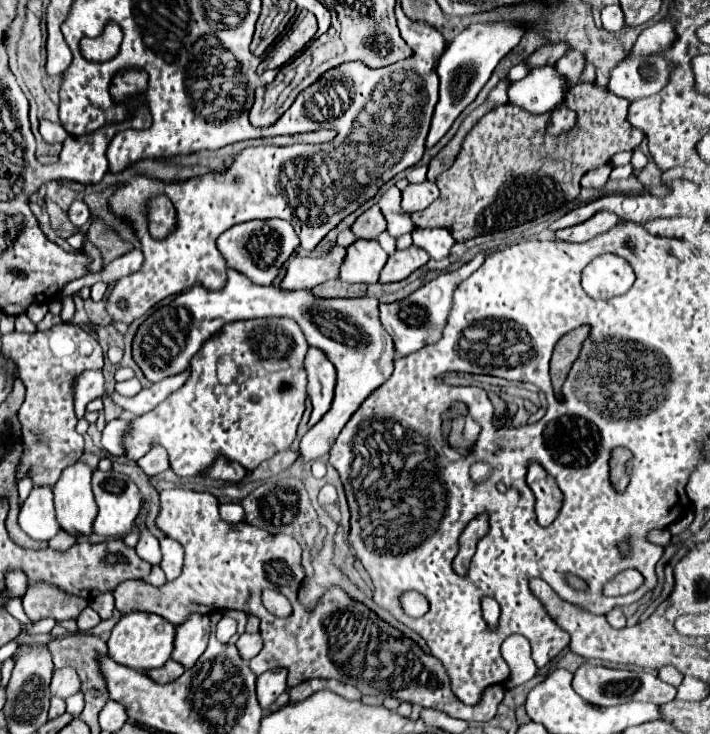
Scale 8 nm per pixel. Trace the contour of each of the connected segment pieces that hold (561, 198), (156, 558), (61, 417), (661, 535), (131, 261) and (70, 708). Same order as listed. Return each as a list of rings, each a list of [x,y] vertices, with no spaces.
[[[579,82],[569,90],[565,98],[567,106],[577,112],[577,126],[571,132],[555,138],[545,134],[545,120],[549,114],[533,116],[513,104],[503,104],[485,114],[477,122],[477,126],[467,134],[455,164],[447,172],[439,174],[439,178],[435,180],[441,190],[441,196],[425,210],[413,212],[413,224],[417,228],[447,228],[451,230],[451,236],[457,242],[465,242],[469,238],[491,234],[497,230],[509,230],[513,226],[535,220],[547,212],[553,212],[555,208],[573,200],[581,190],[579,180],[583,174],[607,164],[617,152],[637,148],[643,140],[643,132],[627,122],[629,102],[613,96],[609,90],[601,90],[595,84]]]
[[[141,530],[141,540],[135,546],[137,554],[147,560],[149,564],[159,564],[161,562],[161,550],[159,550],[159,540],[155,536],[151,536],[147,530]]]
[[[59,324],[47,332],[35,334],[11,332],[1,338],[1,346],[3,356],[15,366],[27,388],[25,402],[19,408],[23,458],[17,466],[17,480],[29,476],[33,486],[55,486],[61,472],[83,454],[83,436],[75,430],[77,416],[71,384],[79,372],[103,368],[101,346],[91,334],[75,324]]]
[[[651,530],[647,534],[647,540],[657,546],[667,546],[671,542],[671,534],[669,534],[669,530]]]
[[[133,248],[131,252],[127,252],[127,254],[119,256],[119,258],[115,258],[113,262],[109,262],[103,270],[99,270],[99,272],[95,272],[95,274],[89,274],[89,276],[83,276],[81,280],[69,282],[67,288],[61,290],[61,294],[57,296],[57,300],[61,300],[61,298],[67,296],[67,294],[73,296],[79,288],[83,288],[83,286],[91,286],[91,284],[95,284],[95,282],[111,284],[111,282],[115,282],[117,278],[123,278],[123,276],[127,276],[127,274],[137,272],[139,266],[141,266],[141,262],[143,262],[143,254],[141,254],[141,250]]]
[[[77,692],[75,696],[67,698],[67,714],[79,718],[81,710],[83,710],[83,692]]]

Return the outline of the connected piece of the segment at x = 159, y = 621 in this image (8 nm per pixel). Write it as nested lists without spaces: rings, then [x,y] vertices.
[[[147,612],[123,614],[109,636],[109,642],[107,642],[109,644],[109,656],[117,664],[129,666],[129,668],[139,670],[139,672],[161,668],[173,652],[173,636],[175,636],[173,624],[167,622],[165,618],[157,616],[157,614],[147,614]]]

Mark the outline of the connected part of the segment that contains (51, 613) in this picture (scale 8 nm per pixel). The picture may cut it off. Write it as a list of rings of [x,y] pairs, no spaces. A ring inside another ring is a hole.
[[[37,584],[23,596],[23,608],[33,624],[43,618],[55,618],[57,622],[77,620],[77,616],[87,606],[89,602],[83,598],[67,596],[61,592],[51,594],[51,586],[47,584]]]

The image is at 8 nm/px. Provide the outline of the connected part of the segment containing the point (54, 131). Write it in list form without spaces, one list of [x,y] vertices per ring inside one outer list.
[[[41,120],[41,128],[39,128],[41,136],[45,142],[63,142],[67,138],[67,132],[61,124],[53,124],[49,120]]]

